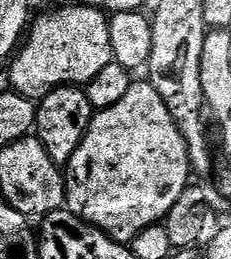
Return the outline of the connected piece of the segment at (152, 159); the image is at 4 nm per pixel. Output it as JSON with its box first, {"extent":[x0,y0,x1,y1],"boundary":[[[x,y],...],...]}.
{"extent":[69,80,193,230],"boundary":[[[136,80],[129,87],[129,91],[125,91],[122,99],[113,103],[113,107],[98,110],[92,116],[91,125],[83,136],[81,147],[77,147],[69,163],[69,177],[72,182],[75,180],[93,200],[99,201],[100,207],[107,209],[109,216],[116,217],[119,221],[132,217],[135,220],[136,230],[148,229],[150,225],[158,225],[166,218],[173,203],[181,199],[181,191],[187,189],[193,177],[193,170],[187,144],[181,135],[179,125],[173,119],[161,95],[151,86],[150,80]]]}

